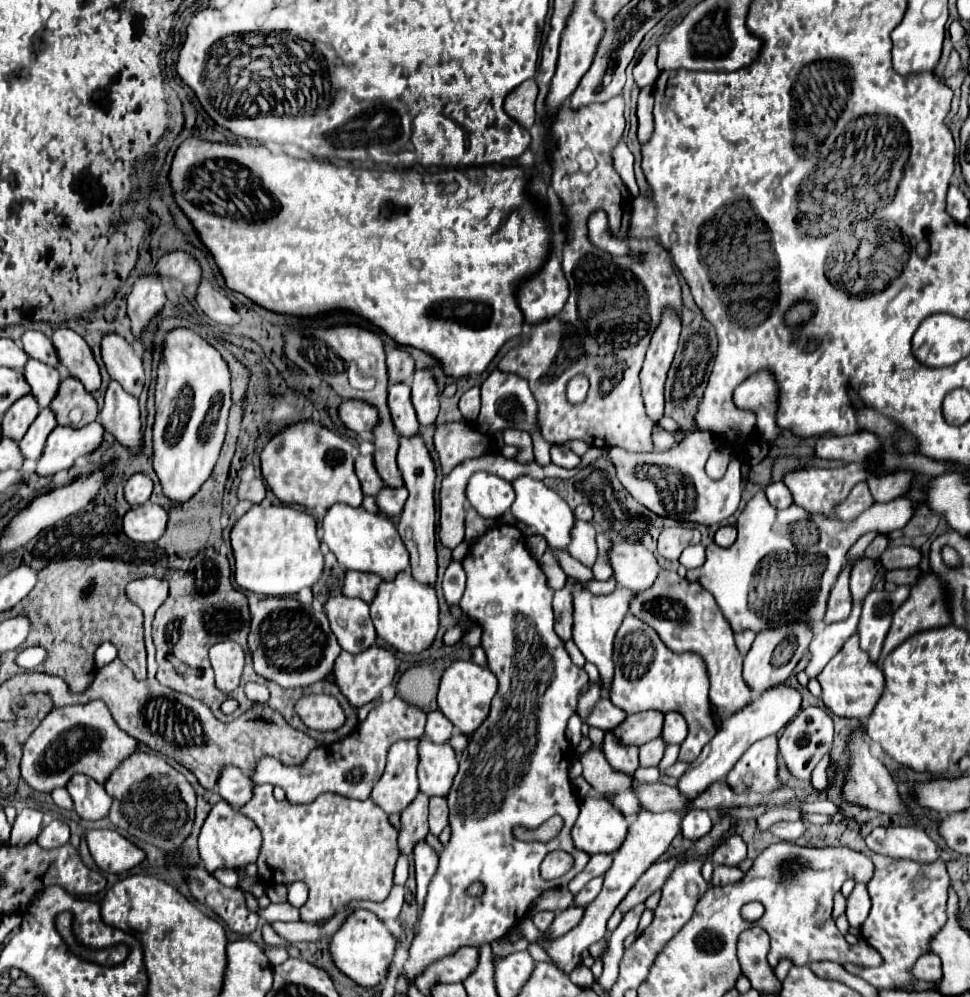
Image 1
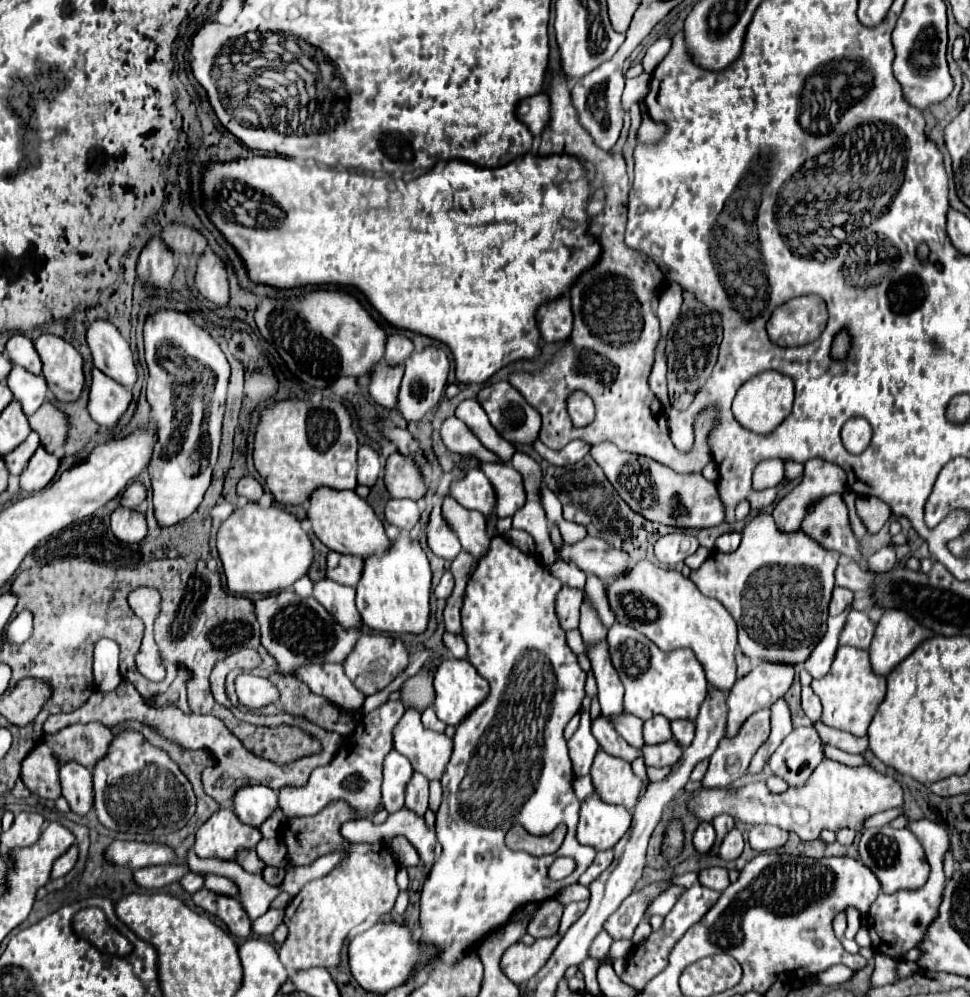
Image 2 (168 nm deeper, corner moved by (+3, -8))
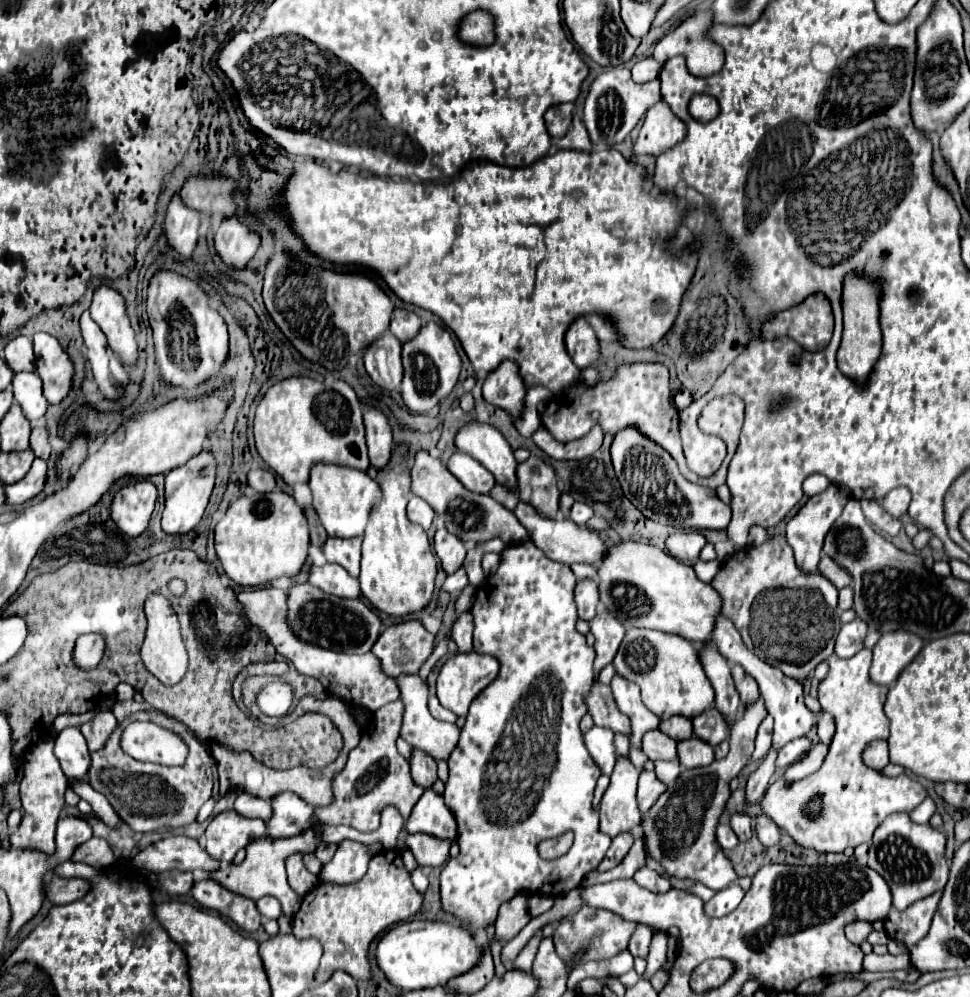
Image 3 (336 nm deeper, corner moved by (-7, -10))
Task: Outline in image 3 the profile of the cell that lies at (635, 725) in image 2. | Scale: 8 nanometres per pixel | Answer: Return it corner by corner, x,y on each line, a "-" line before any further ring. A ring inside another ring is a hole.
650,731
648,735
644,735
644,753
652,761
656,761
656,759
678,761
676,747
678,747
678,741
668,737
662,731

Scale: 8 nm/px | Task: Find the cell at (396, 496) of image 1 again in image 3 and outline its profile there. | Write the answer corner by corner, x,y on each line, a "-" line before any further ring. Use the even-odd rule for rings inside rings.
414,495
408,503
408,517
412,517
414,523
420,523
428,531
432,525
432,519
434,519
434,509
424,499

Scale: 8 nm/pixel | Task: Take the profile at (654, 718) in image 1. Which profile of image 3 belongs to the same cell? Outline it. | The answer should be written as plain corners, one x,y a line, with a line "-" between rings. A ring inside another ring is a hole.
674,715
660,723
660,731
664,731
666,735
672,735
672,739
678,739
678,741
688,739
692,737
692,719
684,715

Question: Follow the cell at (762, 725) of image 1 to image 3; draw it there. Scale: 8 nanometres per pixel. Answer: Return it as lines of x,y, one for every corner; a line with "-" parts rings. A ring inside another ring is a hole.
770,715
760,723
758,737
756,737
756,751
754,751
752,759
762,759
768,753
768,749
772,745
772,723
774,723
774,719

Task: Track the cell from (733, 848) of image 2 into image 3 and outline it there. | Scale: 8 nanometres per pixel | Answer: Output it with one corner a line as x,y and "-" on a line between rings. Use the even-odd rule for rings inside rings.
734,813
730,825
736,835
740,835
740,841
748,841
752,837
752,817
748,813

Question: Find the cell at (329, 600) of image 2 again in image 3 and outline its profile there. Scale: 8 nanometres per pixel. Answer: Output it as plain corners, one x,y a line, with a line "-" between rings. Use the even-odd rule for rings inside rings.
326,563
322,567
310,567
308,583
314,587
320,587
322,591
330,595
352,597
352,599
360,595
358,579
348,575
348,571
336,563

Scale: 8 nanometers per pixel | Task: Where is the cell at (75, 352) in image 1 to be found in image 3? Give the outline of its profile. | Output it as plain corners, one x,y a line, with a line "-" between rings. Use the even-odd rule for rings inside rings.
36,333
32,337
32,347
36,355
36,373
44,385
44,397
48,403
60,403
72,385
72,361
48,333

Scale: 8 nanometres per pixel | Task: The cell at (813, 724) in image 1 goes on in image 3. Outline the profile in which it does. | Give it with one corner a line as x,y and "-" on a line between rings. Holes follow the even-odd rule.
800,737
800,739
794,739
794,741
786,743
786,745
778,751
776,767
788,767
790,763
794,763
794,761
798,761
802,755
806,755
810,749
812,749
812,743
810,743
810,739
806,739
806,737

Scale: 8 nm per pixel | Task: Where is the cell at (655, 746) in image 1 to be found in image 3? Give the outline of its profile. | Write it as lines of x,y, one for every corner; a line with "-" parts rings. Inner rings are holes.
698,737
680,741
680,765
694,769
704,767
714,761
714,747

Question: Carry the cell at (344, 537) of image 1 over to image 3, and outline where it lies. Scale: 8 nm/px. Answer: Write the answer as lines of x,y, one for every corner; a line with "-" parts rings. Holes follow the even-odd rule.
314,463
310,469
308,485
312,489
312,499
314,499
312,507
316,509
320,523
324,525
328,535
338,535
342,539
364,537
368,511
372,503
380,499
380,487
374,479
368,477
366,471
336,463

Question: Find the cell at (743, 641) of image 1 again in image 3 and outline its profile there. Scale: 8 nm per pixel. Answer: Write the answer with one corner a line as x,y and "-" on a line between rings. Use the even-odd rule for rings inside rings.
734,665
732,667
732,677
734,677
736,691
740,693
740,699
742,699
744,705
754,703
760,697
760,689
758,689
756,679
752,679
740,665

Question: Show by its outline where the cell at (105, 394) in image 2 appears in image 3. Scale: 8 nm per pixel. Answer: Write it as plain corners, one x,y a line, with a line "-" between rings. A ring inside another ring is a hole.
86,309
80,317
80,329
82,329
82,337
84,343
88,347
86,351
86,359
92,365
92,373
94,373
94,381
98,383
100,391
108,397
108,399
116,399
120,397
120,389
128,383
128,371
122,367
120,359
116,357
116,353
110,349
106,335
102,333
102,329
92,321
90,311

